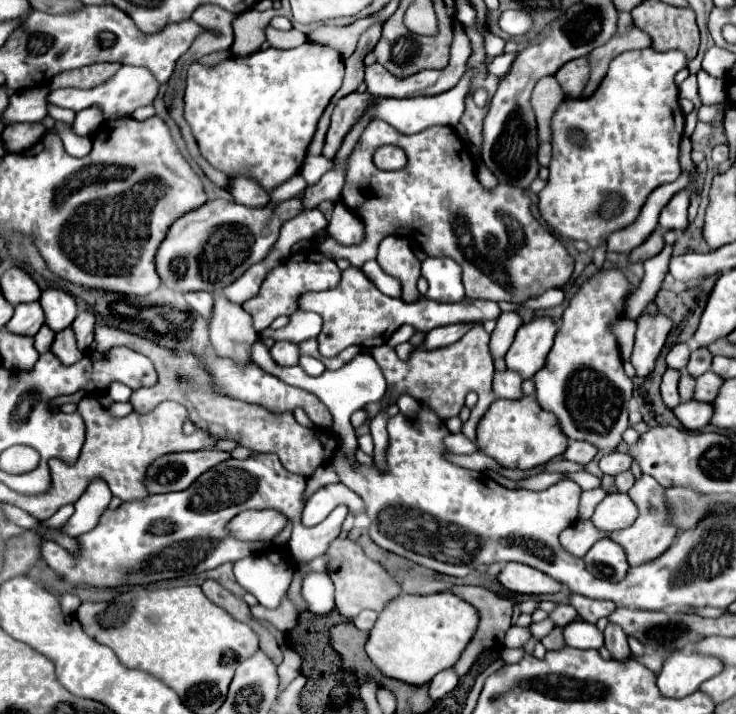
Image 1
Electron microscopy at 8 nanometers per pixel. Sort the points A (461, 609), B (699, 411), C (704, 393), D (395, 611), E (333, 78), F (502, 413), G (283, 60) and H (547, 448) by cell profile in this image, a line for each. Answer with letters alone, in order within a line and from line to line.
A D
B
C
E G
F H

